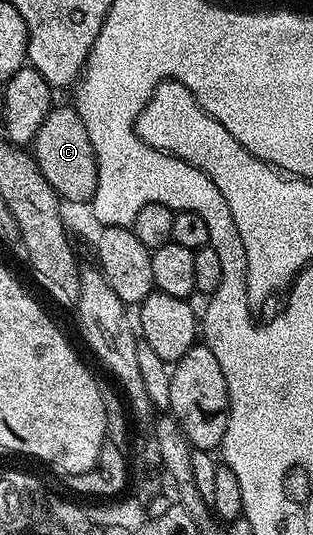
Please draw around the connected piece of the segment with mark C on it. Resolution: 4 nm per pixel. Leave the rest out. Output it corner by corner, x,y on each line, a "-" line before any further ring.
55,106
44,118
40,130
32,141
32,155
40,166
40,172
56,190
63,201
71,200
74,204
93,201
98,181
98,163
92,146
92,138
88,138
88,130
84,130
84,122
80,118
77,107
61,108

